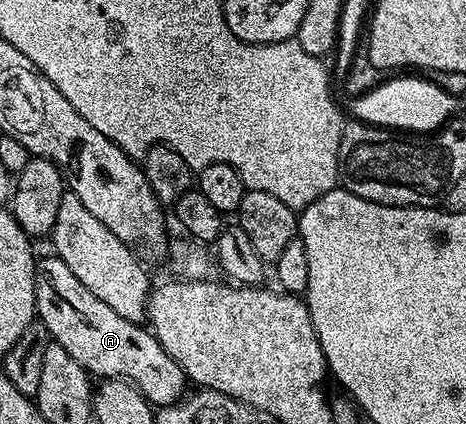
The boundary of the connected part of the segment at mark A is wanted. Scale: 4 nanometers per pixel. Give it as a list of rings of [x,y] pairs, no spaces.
[[[57,255],[49,256],[39,256],[34,262],[34,307],[37,320],[48,337],[50,333],[49,340],[64,347],[64,351],[68,351],[87,373],[99,373],[102,379],[129,381],[145,395],[151,406],[175,405],[187,396],[186,373],[180,363],[160,347],[149,328],[124,319],[124,315],[116,315],[112,307],[96,299],[96,295],[68,271]]]

